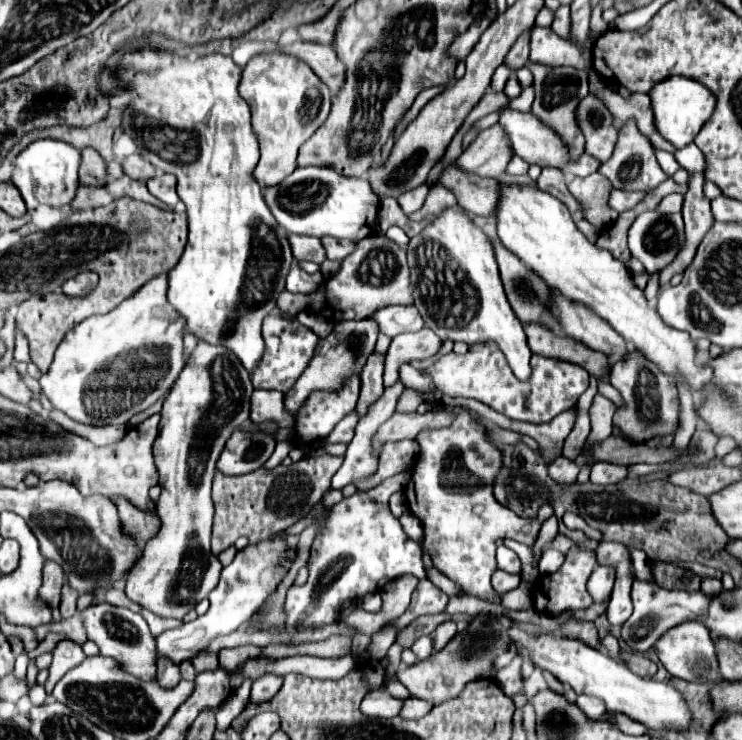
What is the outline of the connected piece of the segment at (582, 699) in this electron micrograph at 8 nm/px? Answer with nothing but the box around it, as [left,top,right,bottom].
[578,696,606,718]

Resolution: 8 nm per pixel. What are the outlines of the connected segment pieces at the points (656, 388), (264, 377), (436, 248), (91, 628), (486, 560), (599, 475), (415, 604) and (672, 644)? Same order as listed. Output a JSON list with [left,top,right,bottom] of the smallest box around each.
[[610,350,678,444],[252,314,320,394],[406,208,532,380],[82,604,156,682],[404,408,510,602],[590,460,626,484],[392,580,448,628],[654,620,720,682]]

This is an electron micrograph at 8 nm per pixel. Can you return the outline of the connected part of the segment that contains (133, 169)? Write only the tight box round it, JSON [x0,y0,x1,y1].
[124,156,156,180]

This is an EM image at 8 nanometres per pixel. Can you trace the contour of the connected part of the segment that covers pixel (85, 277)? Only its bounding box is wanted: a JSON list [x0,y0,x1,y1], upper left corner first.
[62,272,98,298]

